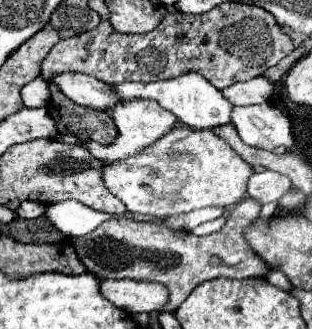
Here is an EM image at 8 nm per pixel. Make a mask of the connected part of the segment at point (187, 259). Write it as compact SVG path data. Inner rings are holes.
M251 197L237 203L219 233L197 237L187 231L173 231L167 227L115 219L97 227L93 233L83 237L71 237L75 251L85 263L87 271L95 277L111 277L111 279L137 279L137 281L153 281L161 283L169 289L169 301L163 311L175 311L189 293L203 281L217 277L231 279L247 279L247 277L265 277L269 273L269 265L249 247L243 231L259 219L261 203ZM217 257L219 263L211 263Z

